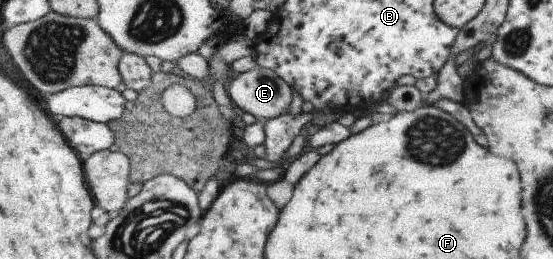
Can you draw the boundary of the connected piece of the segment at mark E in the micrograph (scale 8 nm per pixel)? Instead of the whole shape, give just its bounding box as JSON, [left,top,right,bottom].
[226,65,294,121]

